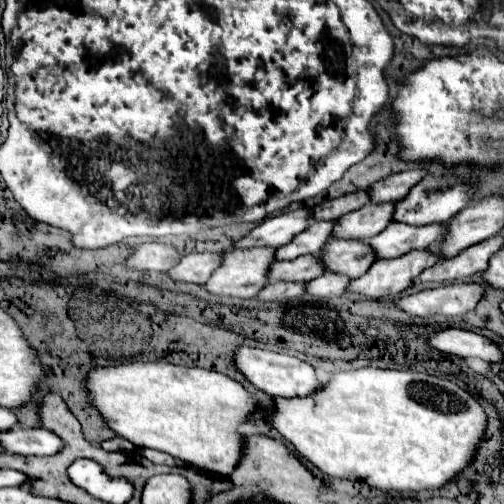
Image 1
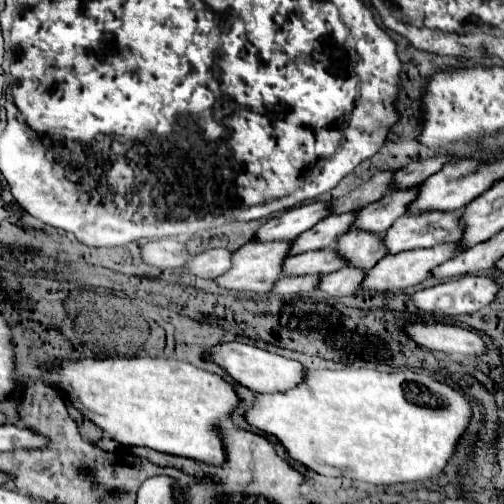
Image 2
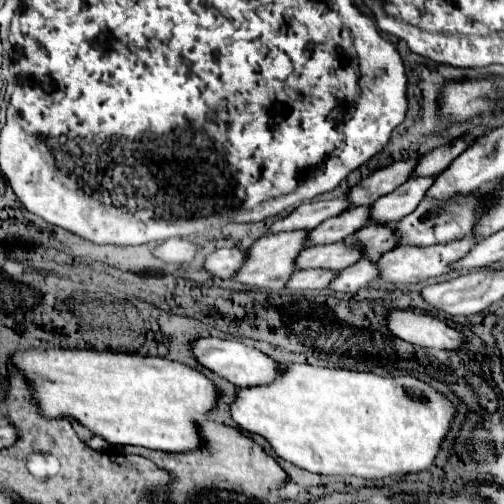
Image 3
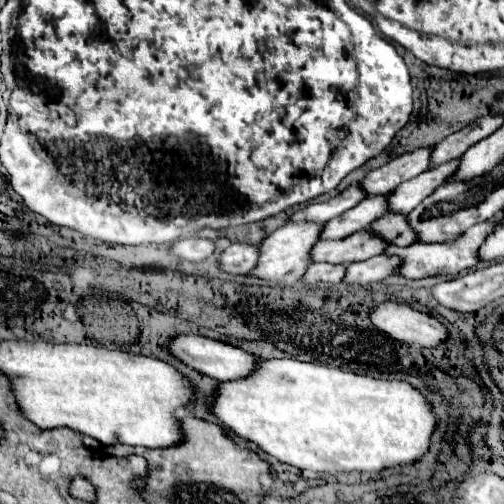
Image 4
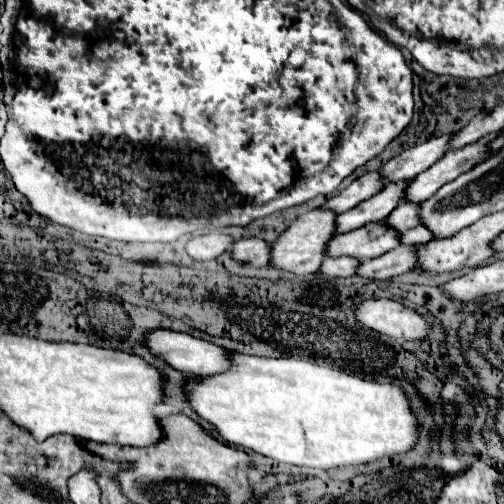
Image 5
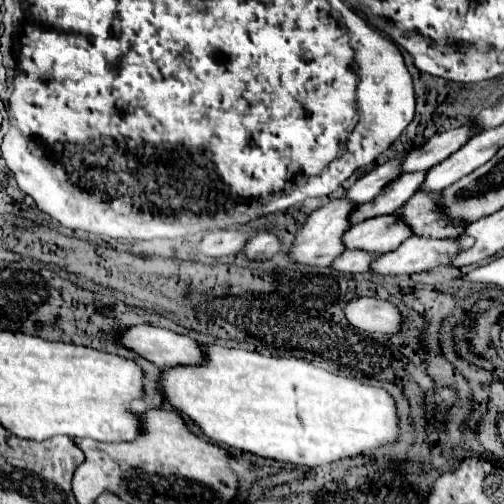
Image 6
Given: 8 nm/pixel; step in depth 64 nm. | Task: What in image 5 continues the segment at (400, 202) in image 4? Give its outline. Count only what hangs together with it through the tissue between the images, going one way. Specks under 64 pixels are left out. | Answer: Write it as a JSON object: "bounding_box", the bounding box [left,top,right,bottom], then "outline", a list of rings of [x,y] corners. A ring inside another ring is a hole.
{"bounding_box":[406,132,500,202],"outline":[[[500,132],[488,134],[482,140],[476,140],[476,144],[470,144],[466,148],[460,148],[454,152],[450,150],[448,156],[440,158],[434,166],[430,166],[426,172],[422,172],[412,180],[412,184],[406,190],[406,200],[424,202],[428,200],[428,196],[434,196],[442,188],[442,184],[456,180],[456,176],[484,162],[488,158],[484,156],[484,148],[488,148],[488,140],[494,140],[496,136],[500,136]]]}

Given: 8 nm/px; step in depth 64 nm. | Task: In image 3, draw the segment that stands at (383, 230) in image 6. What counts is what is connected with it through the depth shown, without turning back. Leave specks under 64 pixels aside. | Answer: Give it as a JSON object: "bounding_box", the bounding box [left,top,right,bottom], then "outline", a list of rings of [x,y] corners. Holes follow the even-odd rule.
{"bounding_box":[296,238,364,270],"outline":[[[354,238],[336,244],[322,244],[322,246],[308,246],[300,252],[296,264],[300,270],[304,268],[330,268],[330,270],[344,270],[346,266],[358,262],[364,256],[362,248],[356,244]]]}

